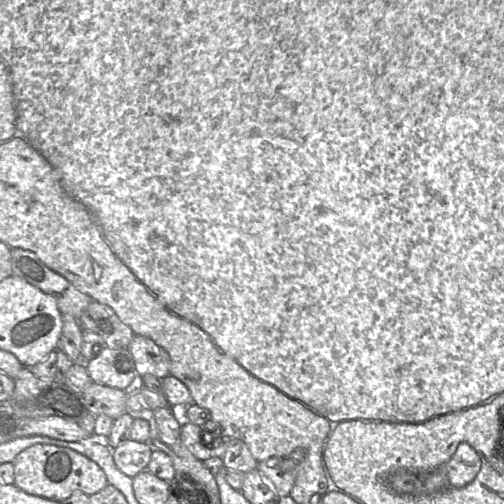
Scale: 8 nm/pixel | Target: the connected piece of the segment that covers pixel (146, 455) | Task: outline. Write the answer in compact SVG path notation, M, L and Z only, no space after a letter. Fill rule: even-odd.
M129 439L112 449L112 455L117 468L125 475L134 478L140 472L147 470L153 449L149 443Z

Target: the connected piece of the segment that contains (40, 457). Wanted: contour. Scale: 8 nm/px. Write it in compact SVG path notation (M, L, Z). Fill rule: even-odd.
M34 444L16 455L14 485L24 492L55 501L63 501L74 492L81 491L91 496L103 490L107 484L104 471L86 456L65 447Z

